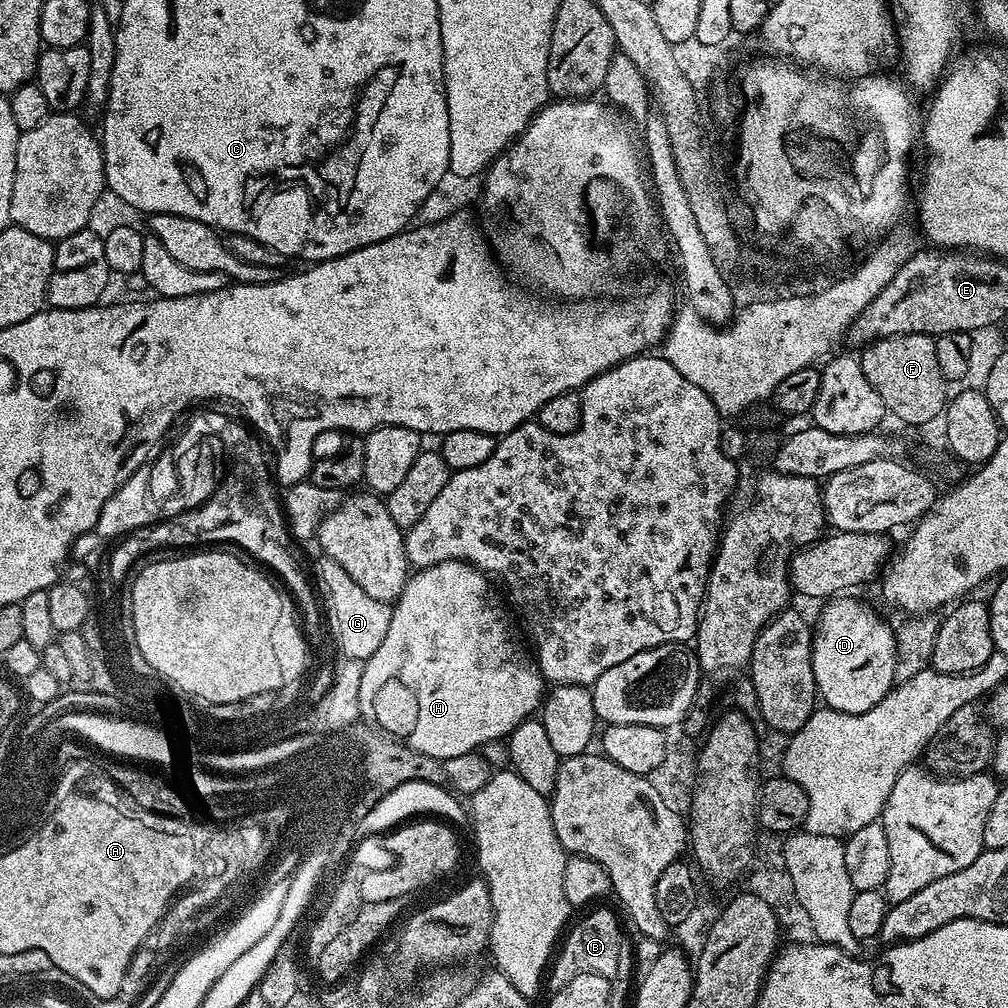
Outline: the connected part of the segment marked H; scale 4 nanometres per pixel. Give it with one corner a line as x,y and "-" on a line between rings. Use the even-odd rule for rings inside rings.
447,560
438,562
429,568
413,571
406,580
399,599
392,604
390,630
386,630
386,638
382,638
382,646
378,646
378,650
374,650
371,658
363,661
362,664
364,673
362,674
362,686
359,689
360,716
406,746
422,754
430,754
435,760
441,762
467,752
477,751
486,742
504,740
523,720
537,715
546,695
546,681
544,675
540,673
540,665
534,662
529,653
527,656
520,649
518,641
512,640
512,624
508,621
508,616
504,613
499,598
488,596
488,583
490,580
485,573
464,560

